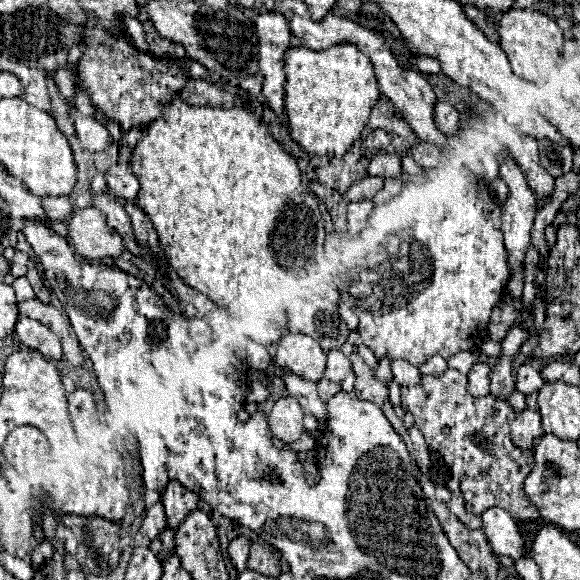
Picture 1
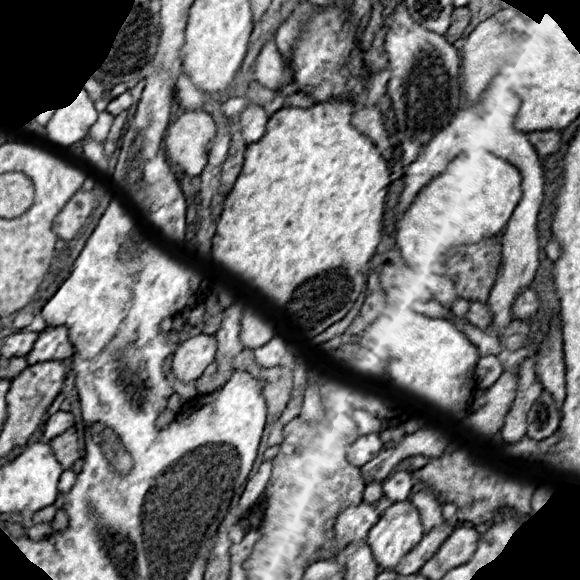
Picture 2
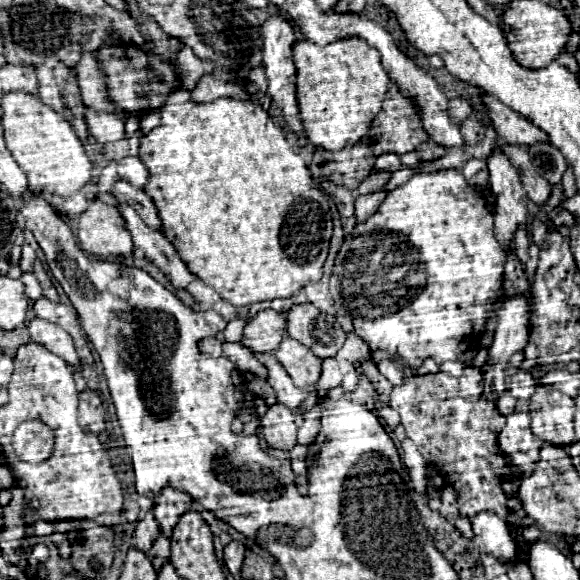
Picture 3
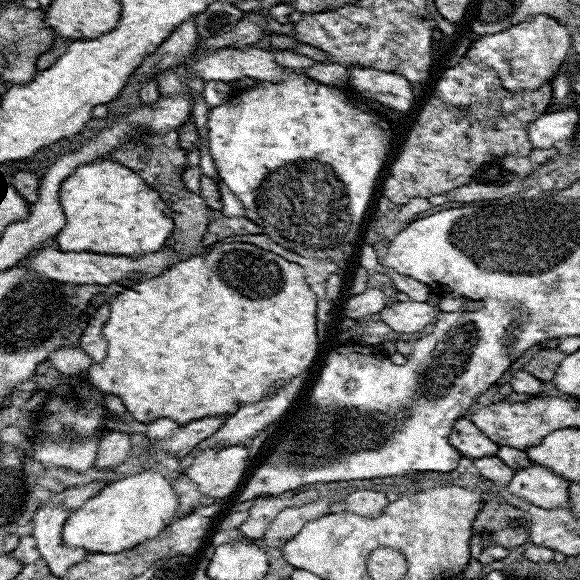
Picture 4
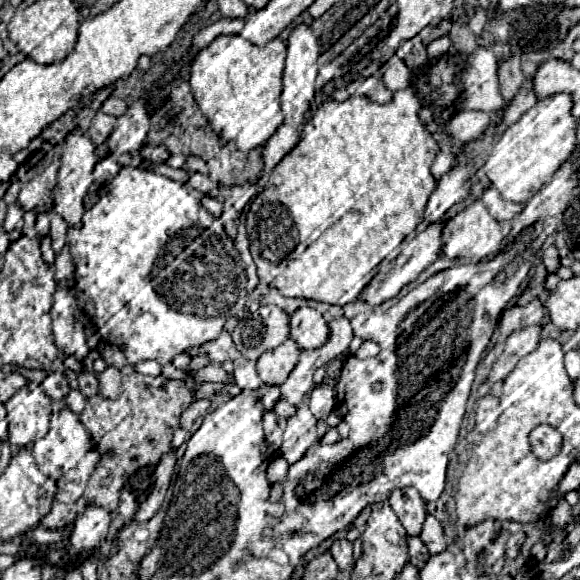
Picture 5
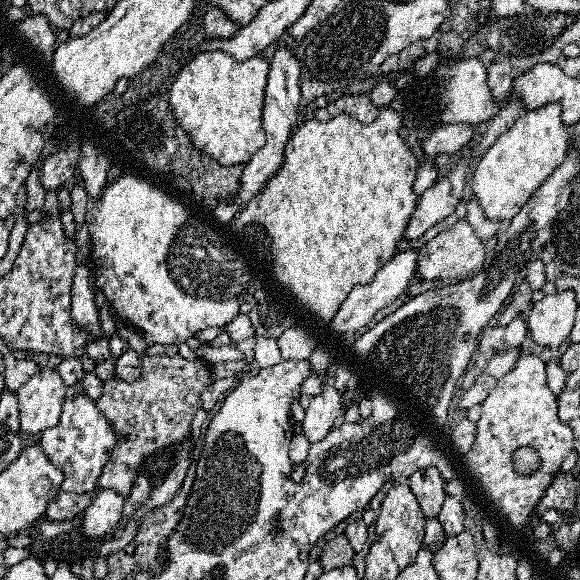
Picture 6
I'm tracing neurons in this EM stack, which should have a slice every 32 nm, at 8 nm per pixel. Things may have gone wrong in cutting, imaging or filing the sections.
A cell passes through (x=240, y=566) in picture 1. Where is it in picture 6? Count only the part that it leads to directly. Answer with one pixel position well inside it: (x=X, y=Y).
(x=356, y=532)

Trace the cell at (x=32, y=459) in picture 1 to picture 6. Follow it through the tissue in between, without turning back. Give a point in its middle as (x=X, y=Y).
(x=525, y=460)

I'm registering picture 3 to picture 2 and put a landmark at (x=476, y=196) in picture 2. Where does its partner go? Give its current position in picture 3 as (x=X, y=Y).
(x=349, y=81)

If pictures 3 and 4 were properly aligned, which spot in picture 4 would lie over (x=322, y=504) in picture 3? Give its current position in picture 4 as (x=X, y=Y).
(x=492, y=289)

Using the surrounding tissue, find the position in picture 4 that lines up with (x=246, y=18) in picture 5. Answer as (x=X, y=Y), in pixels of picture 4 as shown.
(x=39, y=204)

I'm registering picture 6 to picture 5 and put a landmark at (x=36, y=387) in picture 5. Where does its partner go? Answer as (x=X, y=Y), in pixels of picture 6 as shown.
(x=50, y=373)

